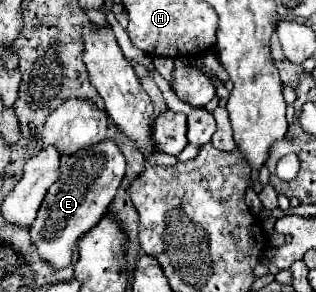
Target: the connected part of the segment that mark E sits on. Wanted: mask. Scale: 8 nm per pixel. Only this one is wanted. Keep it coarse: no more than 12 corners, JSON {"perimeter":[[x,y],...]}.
{"perimeter":[[113,140],[65,158],[29,228],[53,270],[107,214],[125,174]]}

